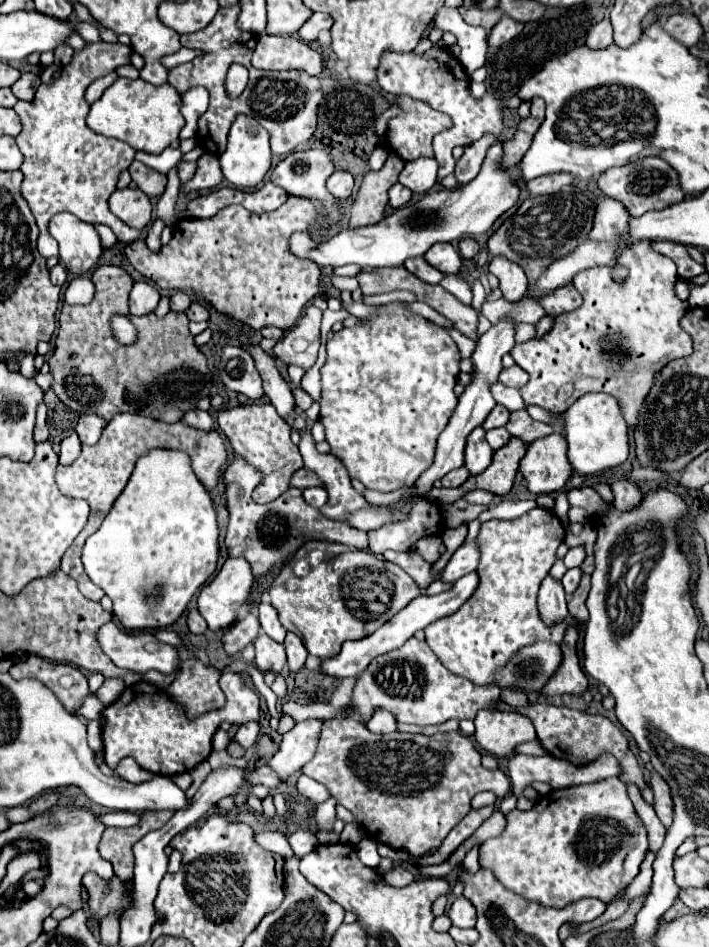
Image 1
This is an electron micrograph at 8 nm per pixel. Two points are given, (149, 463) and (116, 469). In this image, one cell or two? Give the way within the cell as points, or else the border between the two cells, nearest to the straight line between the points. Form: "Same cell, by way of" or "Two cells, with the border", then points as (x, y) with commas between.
Two cells, with the border (111, 509), (113, 503), (115, 503), (123, 489), (127, 486), (139, 457), (144, 455), (149, 449), (160, 447), (184, 451), (188, 456)

